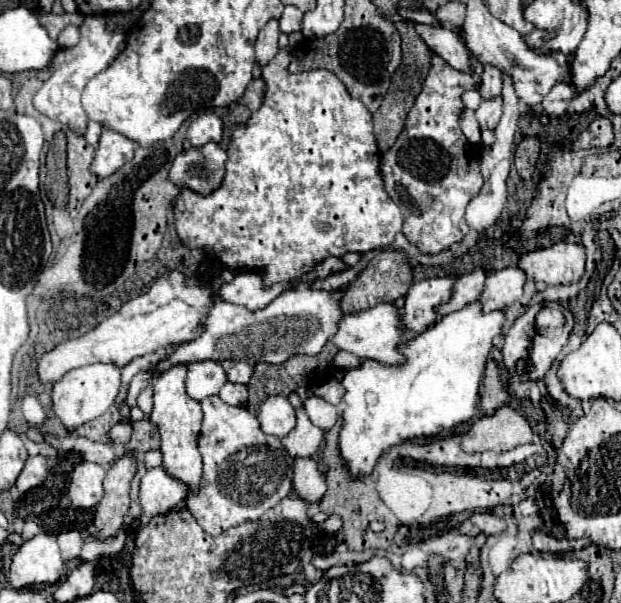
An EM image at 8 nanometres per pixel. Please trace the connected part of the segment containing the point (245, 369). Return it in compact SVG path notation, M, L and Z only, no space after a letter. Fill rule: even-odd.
M222 361L222 367L224 367L230 383L246 385L248 379L252 377L252 367L248 363L242 363L242 361Z

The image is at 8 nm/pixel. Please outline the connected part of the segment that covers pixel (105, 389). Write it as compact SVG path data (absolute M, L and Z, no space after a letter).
M94 363L88 367L78 367L66 373L60 381L52 387L52 407L66 429L72 433L78 425L100 417L116 399L120 389L120 369L106 363Z

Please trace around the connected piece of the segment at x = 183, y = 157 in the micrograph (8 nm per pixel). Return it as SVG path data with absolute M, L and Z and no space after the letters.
M208 143L200 149L184 149L174 159L170 179L198 193L210 193L222 183L226 157L226 151L218 143Z

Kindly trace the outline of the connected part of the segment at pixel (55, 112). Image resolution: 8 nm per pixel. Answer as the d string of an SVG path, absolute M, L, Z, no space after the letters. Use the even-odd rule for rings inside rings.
M84 17L78 45L58 49L58 53L52 57L52 75L42 83L42 87L34 95L34 107L46 117L68 125L70 129L74 129L74 133L84 135L88 117L80 103L82 89L92 77L96 77L118 57L118 53L124 49L124 41L126 41L124 33L110 33L106 29L106 17Z

